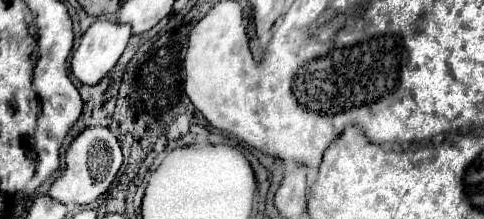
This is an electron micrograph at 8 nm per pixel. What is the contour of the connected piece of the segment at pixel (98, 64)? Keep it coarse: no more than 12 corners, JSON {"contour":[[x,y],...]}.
{"contour":[[98,19],[72,55],[96,85],[120,59],[130,25]]}

